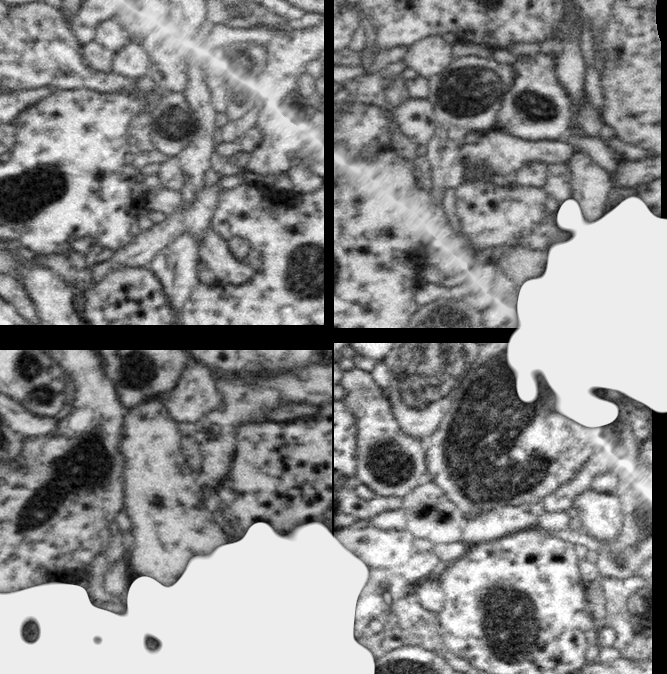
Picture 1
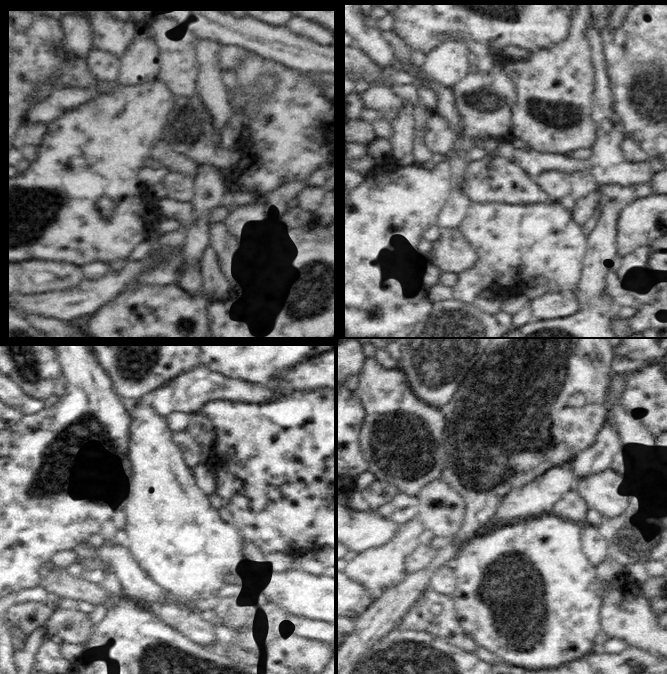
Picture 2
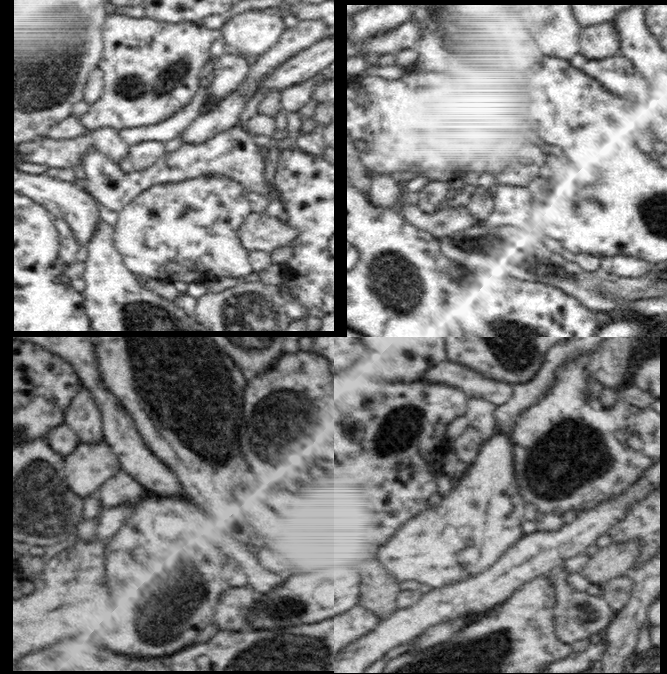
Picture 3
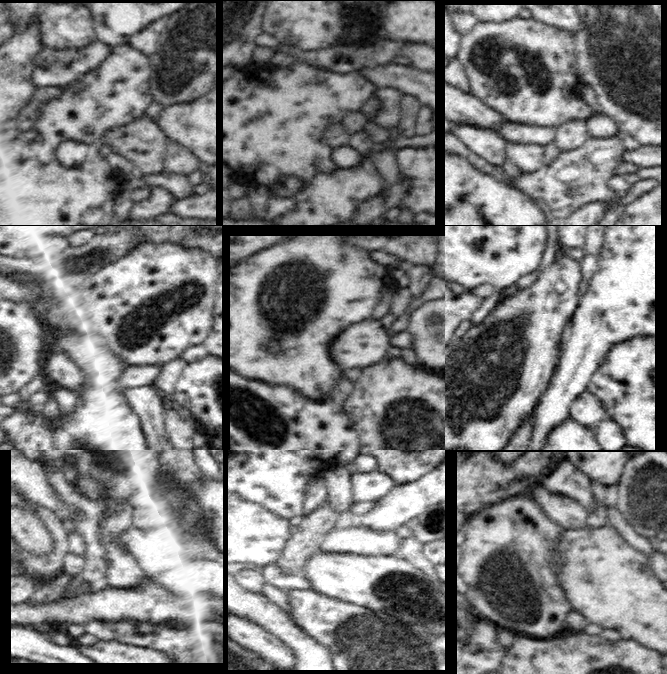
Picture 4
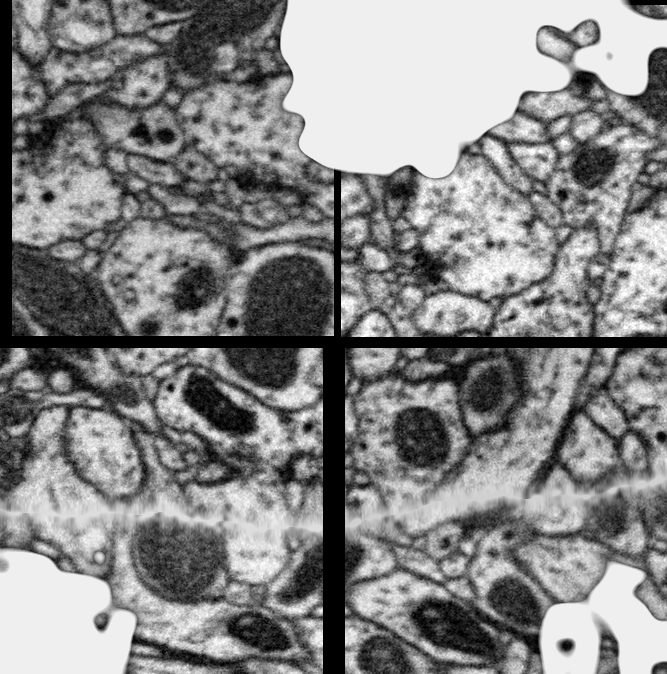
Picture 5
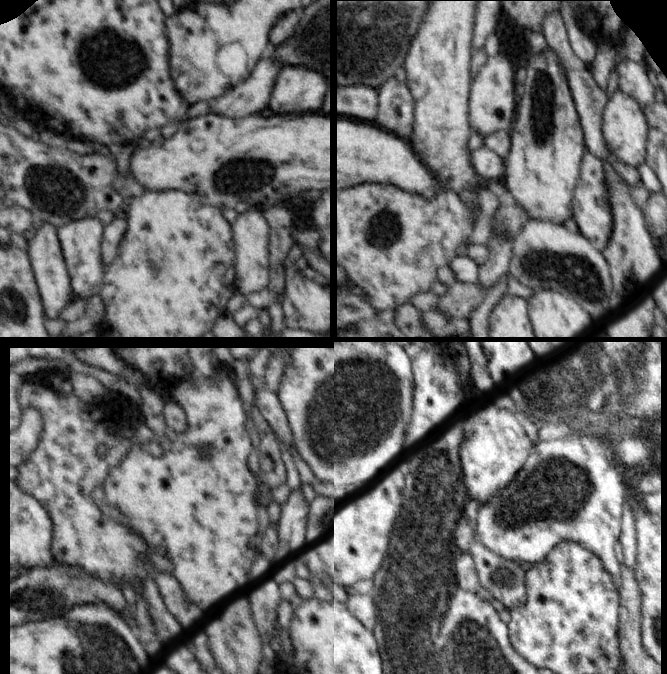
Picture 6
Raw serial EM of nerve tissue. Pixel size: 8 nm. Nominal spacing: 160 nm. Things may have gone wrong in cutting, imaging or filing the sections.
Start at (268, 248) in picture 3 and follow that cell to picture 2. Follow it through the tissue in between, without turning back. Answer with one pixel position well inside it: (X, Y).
(452, 253)

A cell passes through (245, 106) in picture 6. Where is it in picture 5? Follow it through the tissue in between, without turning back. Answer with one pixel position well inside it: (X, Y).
(601, 408)

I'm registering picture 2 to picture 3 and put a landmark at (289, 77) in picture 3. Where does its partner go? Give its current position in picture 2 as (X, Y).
(408, 94)

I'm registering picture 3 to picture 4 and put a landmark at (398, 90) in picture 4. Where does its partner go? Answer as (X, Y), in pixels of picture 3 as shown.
(275, 85)

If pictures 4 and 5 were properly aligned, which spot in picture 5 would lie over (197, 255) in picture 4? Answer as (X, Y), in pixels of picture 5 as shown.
(206, 262)

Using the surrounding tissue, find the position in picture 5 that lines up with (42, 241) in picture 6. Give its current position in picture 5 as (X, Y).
(556, 127)

